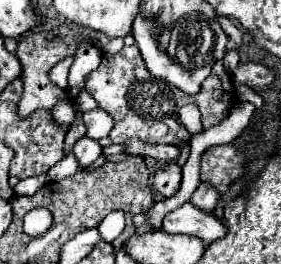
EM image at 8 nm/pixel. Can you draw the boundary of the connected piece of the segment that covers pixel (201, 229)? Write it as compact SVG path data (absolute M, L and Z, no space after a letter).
M190 202L182 204L180 208L166 214L162 222L162 230L168 234L192 234L204 240L204 244L212 244L226 234L224 220L218 220L214 214L202 212Z

